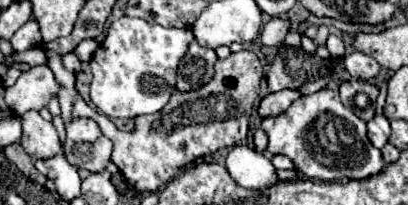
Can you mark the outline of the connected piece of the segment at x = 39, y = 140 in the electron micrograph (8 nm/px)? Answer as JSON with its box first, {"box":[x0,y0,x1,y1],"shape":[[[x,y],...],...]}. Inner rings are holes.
{"box":[22,112,62,160],"shape":[[[38,112],[22,114],[22,146],[34,160],[46,160],[62,152],[58,132],[52,122],[46,122]]]}

